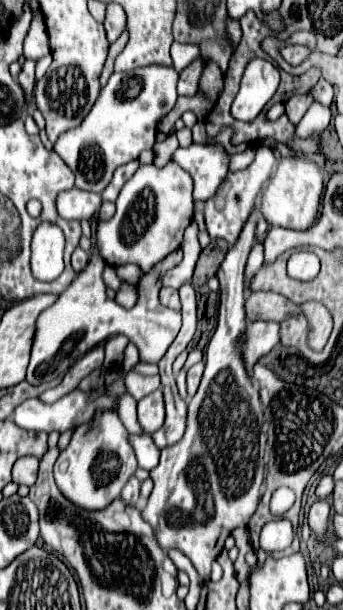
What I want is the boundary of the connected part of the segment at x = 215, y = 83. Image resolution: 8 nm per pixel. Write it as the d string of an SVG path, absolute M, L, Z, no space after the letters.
M206 62L204 74L200 78L200 90L208 94L212 100L216 100L222 92L222 72L214 66L214 62Z

